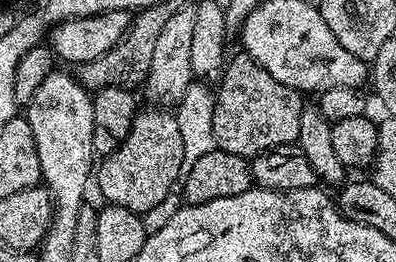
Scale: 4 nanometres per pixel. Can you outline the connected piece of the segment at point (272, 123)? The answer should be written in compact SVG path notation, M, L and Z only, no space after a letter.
M248 54L230 57L216 87L214 100L214 134L218 150L254 159L283 145L294 145L299 136L299 116L307 105L302 91L292 90L275 80Z

